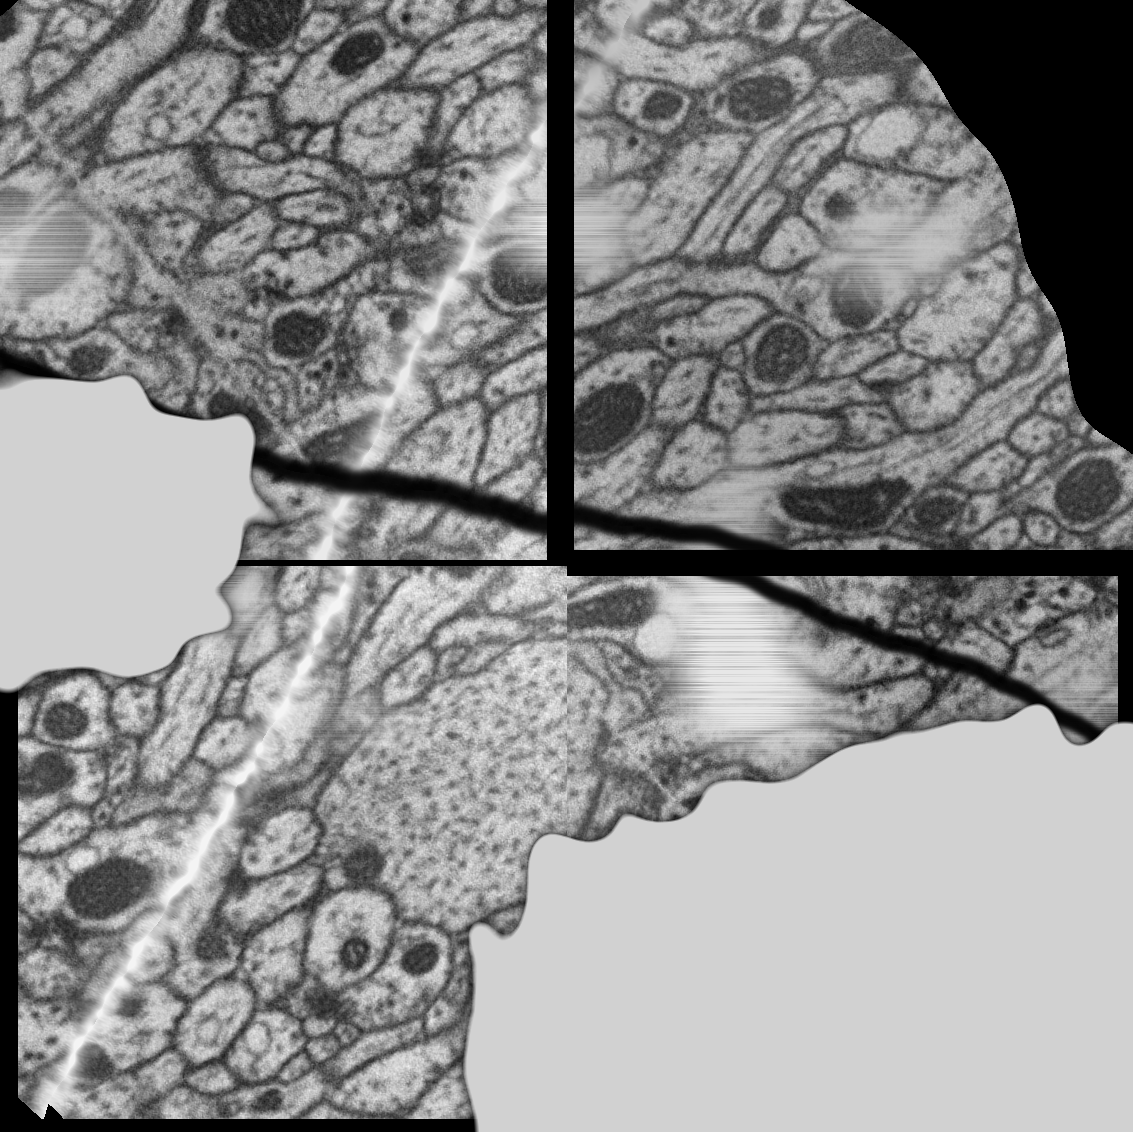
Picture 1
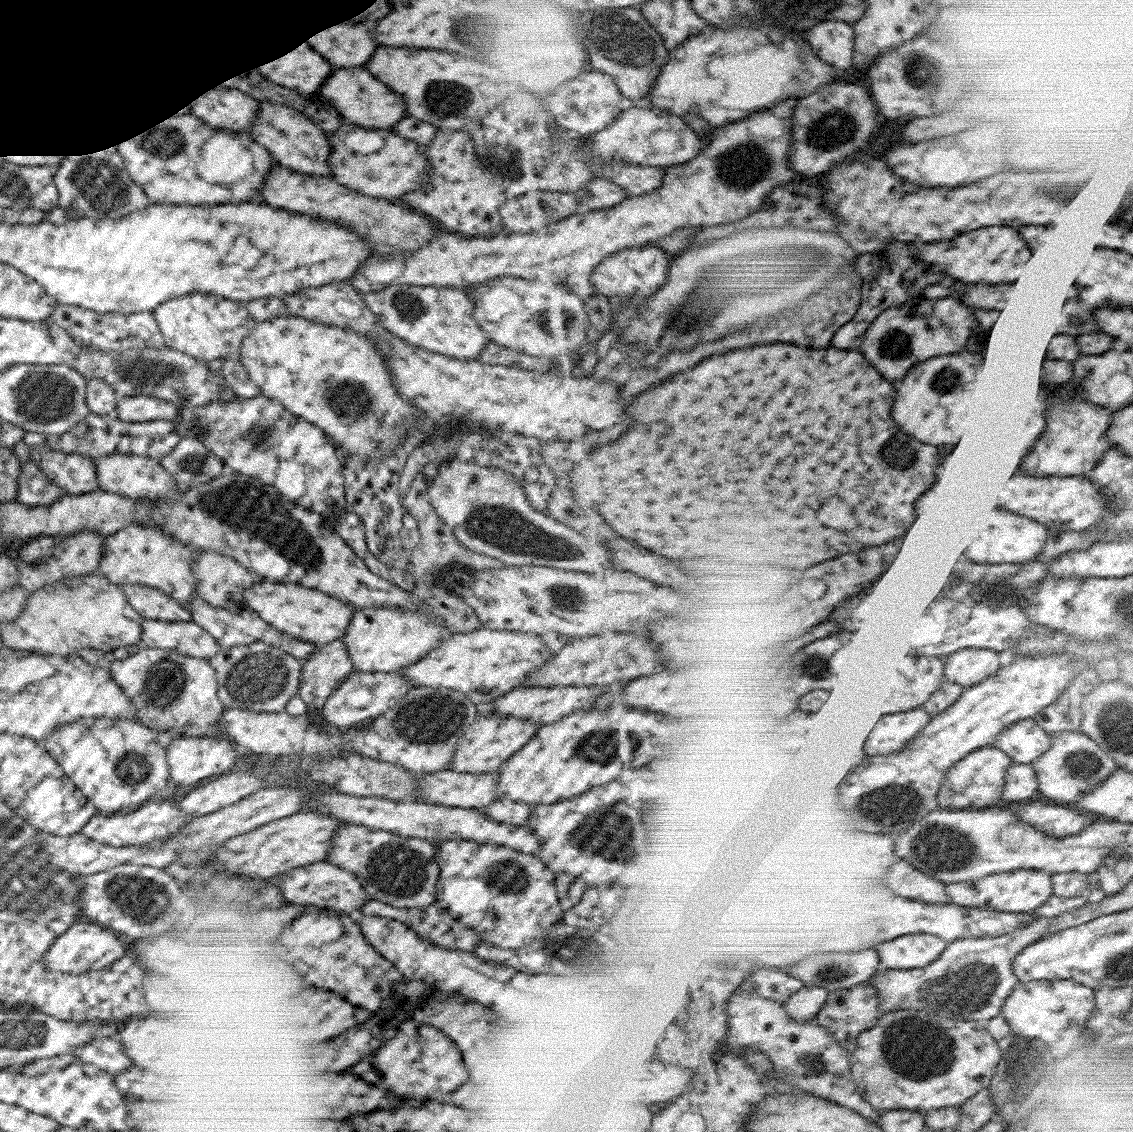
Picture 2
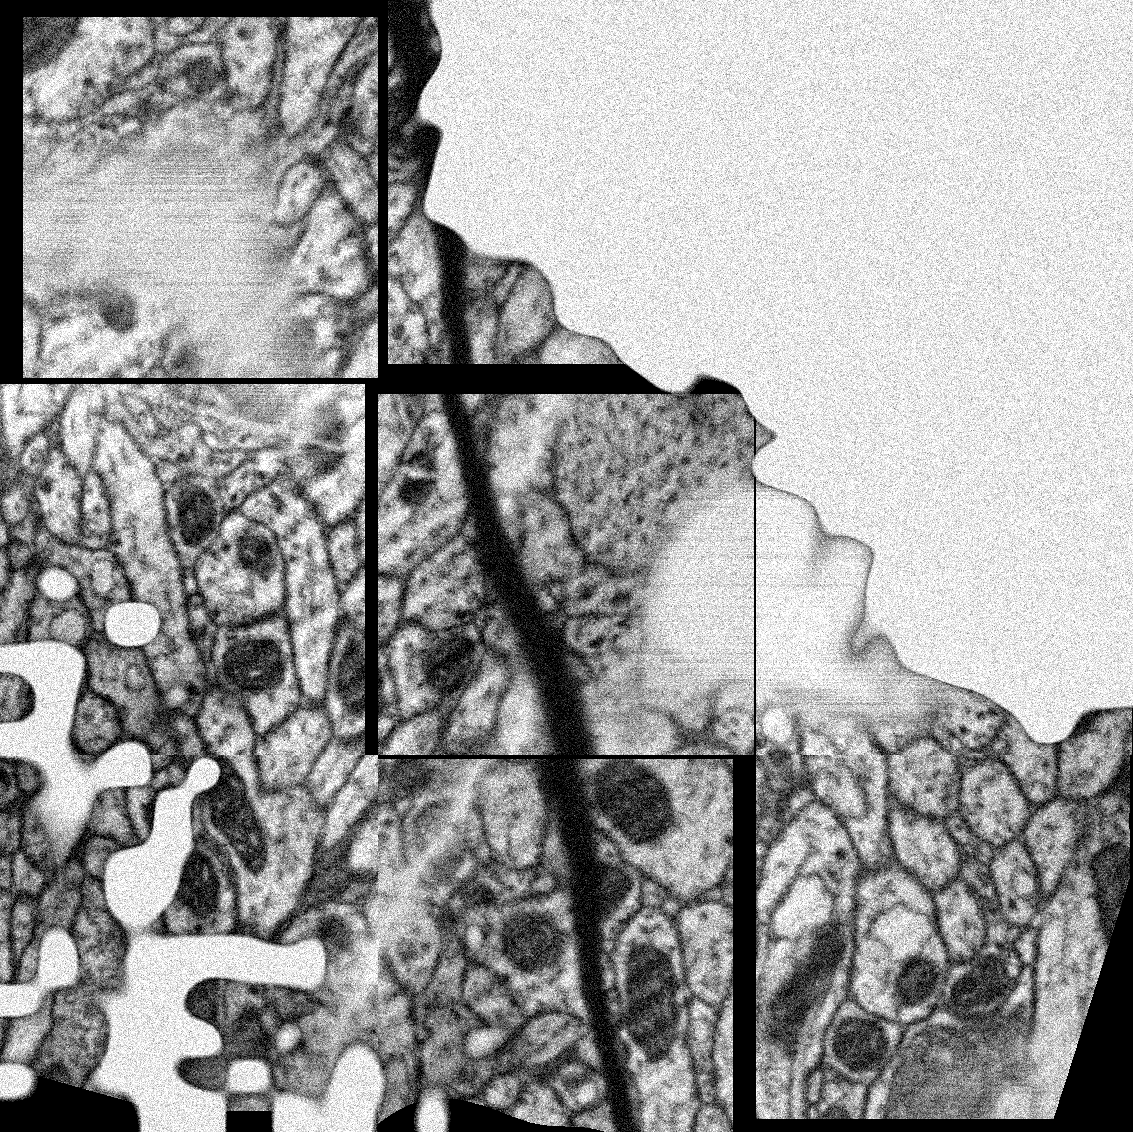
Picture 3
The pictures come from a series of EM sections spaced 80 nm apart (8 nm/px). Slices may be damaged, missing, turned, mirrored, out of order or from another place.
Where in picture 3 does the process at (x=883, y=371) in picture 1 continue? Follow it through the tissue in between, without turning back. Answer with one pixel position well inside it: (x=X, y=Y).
(x=487, y=996)

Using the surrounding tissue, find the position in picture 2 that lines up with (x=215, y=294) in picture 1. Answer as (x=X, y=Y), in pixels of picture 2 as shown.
(x=677, y=1051)

